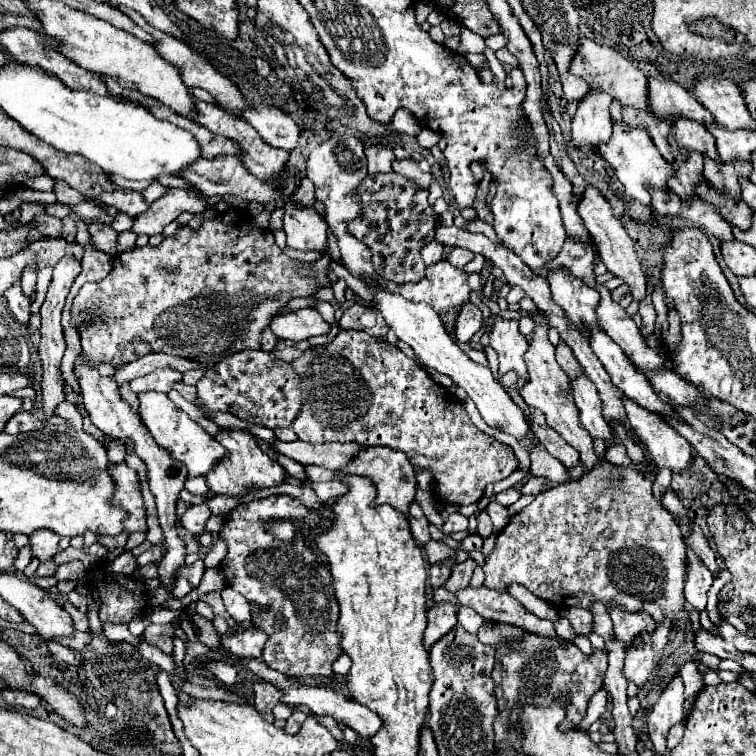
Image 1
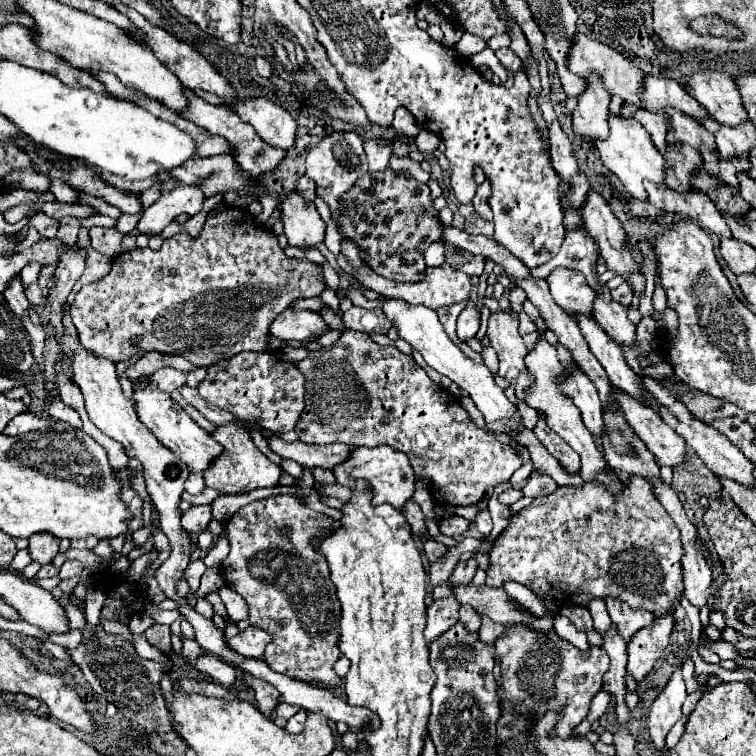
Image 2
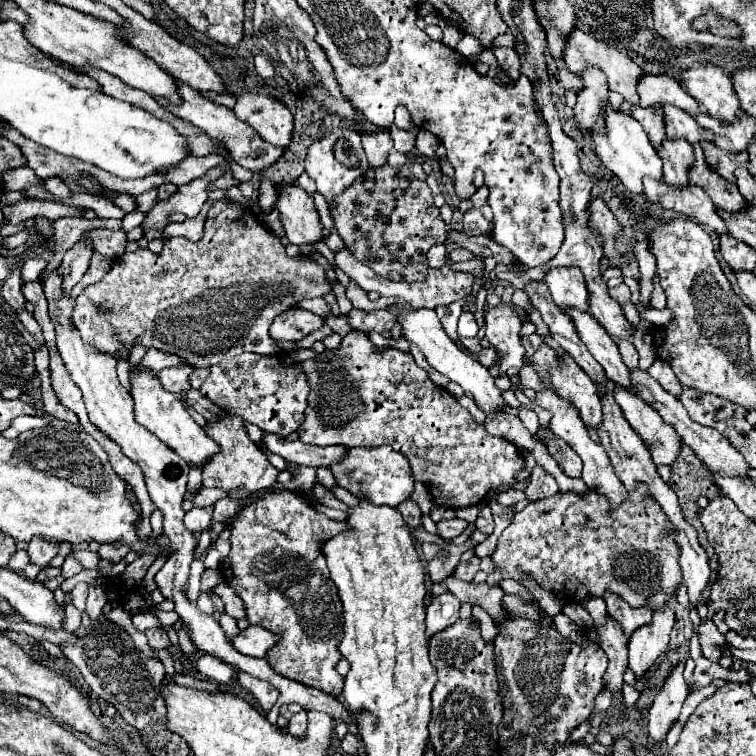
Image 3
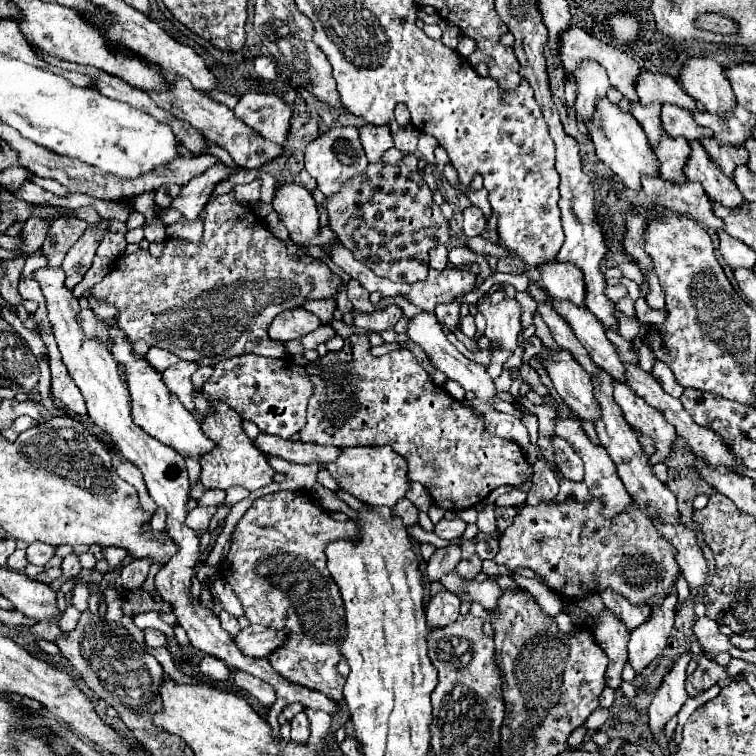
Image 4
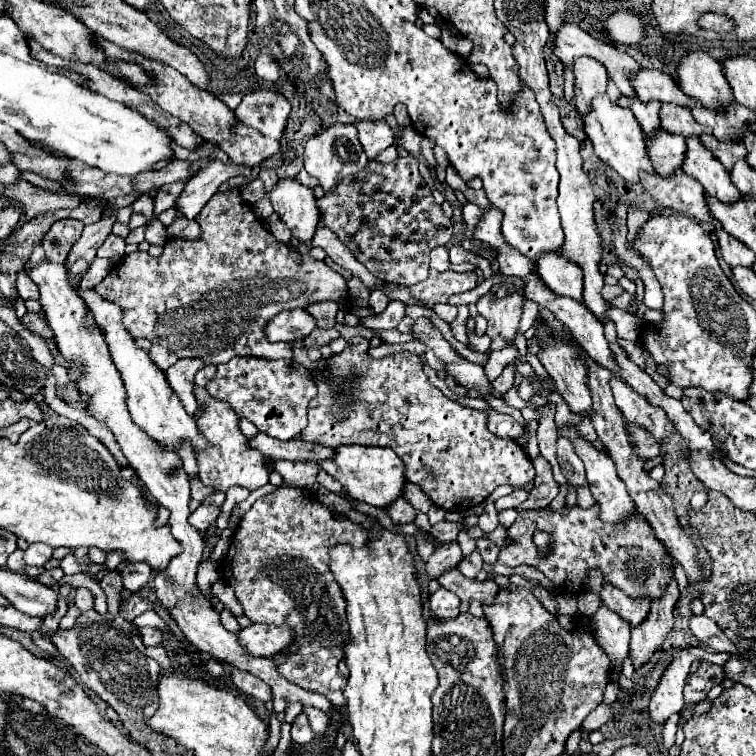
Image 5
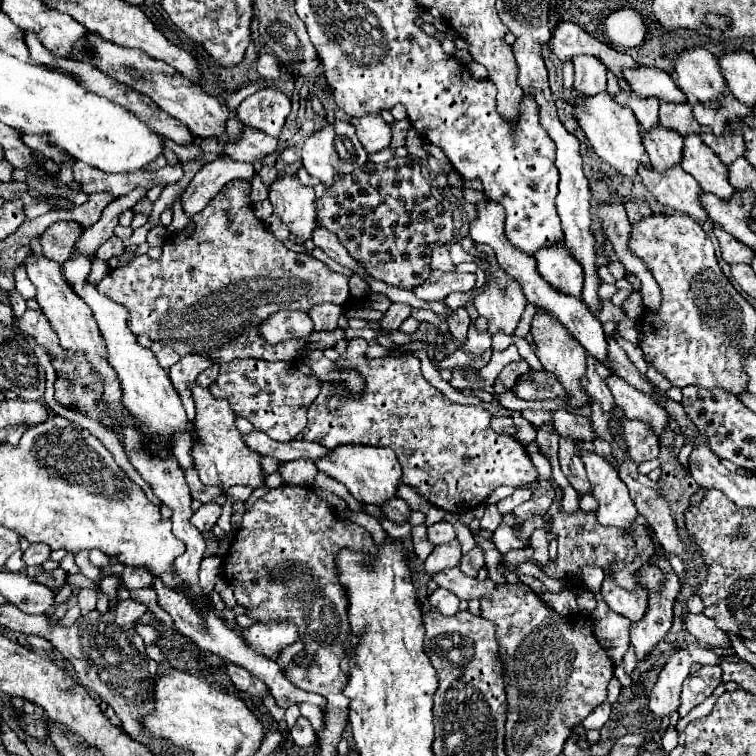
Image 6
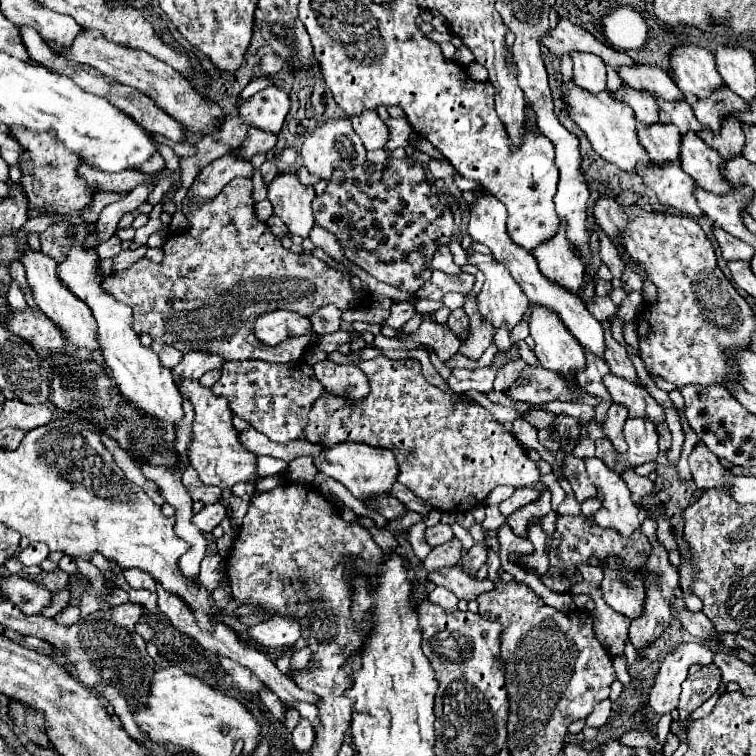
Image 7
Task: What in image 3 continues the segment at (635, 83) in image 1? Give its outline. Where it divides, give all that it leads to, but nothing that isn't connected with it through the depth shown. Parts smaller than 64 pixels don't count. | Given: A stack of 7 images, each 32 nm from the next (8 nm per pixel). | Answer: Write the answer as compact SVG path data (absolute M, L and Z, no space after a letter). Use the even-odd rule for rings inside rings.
M574 30L574 32L570 34L568 46L566 46L566 50L564 50L564 62L566 62L566 68L568 68L570 72L574 72L574 74L580 74L580 72L584 72L584 70L590 68L590 66L600 68L600 70L606 74L606 78L608 78L608 88L610 88L610 92L618 92L618 94L622 94L624 100L628 100L630 104L638 104L638 92L636 92L636 88L638 88L642 70L640 70L640 66L638 66L636 62L632 62L632 60L628 58L626 52L620 52L620 50L616 50L614 46L608 46L608 44L604 44L604 42L588 36L588 34L584 34L584 32L580 32L580 30Z

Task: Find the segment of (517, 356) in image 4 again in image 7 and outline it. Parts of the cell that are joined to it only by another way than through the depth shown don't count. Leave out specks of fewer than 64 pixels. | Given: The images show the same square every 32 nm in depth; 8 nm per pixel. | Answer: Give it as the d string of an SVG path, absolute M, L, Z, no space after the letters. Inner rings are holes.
M470 252L470 264L478 266L478 270L482 270L486 276L482 292L476 296L480 314L496 330L506 324L512 332L512 328L522 320L522 314L530 304L520 284L516 284L508 270L498 264L492 256Z

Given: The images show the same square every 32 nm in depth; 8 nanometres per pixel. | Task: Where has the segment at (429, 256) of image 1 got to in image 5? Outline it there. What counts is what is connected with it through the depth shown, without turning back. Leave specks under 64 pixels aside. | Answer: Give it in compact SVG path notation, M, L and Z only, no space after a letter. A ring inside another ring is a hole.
M438 246L438 248L434 248L430 252L430 268L440 270L440 272L444 272L444 270L450 268L450 260L448 260L446 246Z

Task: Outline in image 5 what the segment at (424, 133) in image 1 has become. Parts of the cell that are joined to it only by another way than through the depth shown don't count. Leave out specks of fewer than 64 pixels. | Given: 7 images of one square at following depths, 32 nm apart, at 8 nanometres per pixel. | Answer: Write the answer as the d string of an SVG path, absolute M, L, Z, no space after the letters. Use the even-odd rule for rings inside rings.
M423 135L420 143L421 152L428 165L431 166L430 168L433 169L437 167L436 159L433 154L433 148L435 147L435 145L436 144L432 139Z

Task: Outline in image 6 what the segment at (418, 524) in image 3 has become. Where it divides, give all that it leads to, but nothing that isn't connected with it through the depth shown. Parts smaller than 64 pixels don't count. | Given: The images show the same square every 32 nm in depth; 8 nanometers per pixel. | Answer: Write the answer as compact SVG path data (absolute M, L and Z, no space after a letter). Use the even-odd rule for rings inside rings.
M392 498L392 500L388 500L388 502L382 506L382 510L384 510L384 514L386 514L394 524L406 524L408 518L410 518L410 514L412 514L410 506L408 506L402 498Z

